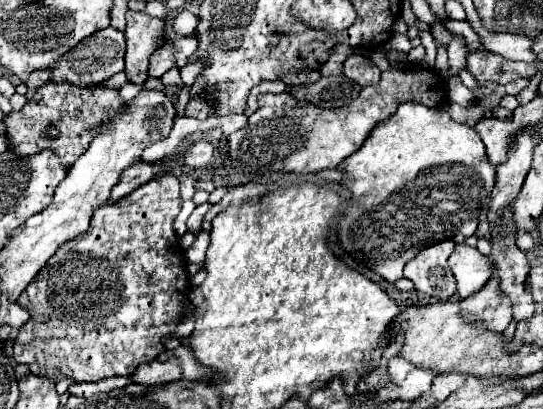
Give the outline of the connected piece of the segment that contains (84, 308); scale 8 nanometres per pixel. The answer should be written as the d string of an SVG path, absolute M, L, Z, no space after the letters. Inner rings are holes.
M160 175L118 203L108 201L108 205L98 207L90 229L58 249L58 255L50 259L50 263L32 279L30 287L18 297L22 305L30 305L34 317L34 341L22 345L20 359L34 369L32 373L50 375L54 381L66 375L76 383L94 383L114 375L132 375L140 363L154 361L164 351L162 339L170 337L182 323L184 307L192 291L190 275L186 271L188 261L174 231L174 219L180 213L180 207L178 177ZM42 317L56 325L56 329L50 325L50 337L38 337L42 333L36 327Z

